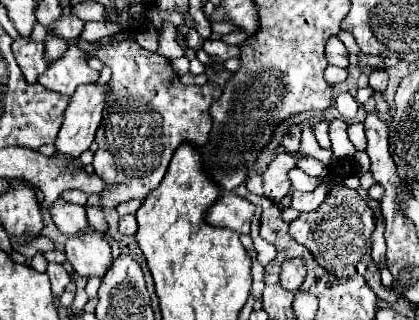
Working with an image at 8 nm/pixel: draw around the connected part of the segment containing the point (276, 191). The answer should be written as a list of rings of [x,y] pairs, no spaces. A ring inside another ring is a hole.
[[[299,151],[294,154],[278,154],[270,163],[264,174],[264,194],[272,202],[278,204],[290,192],[291,182],[288,172],[303,157]]]

